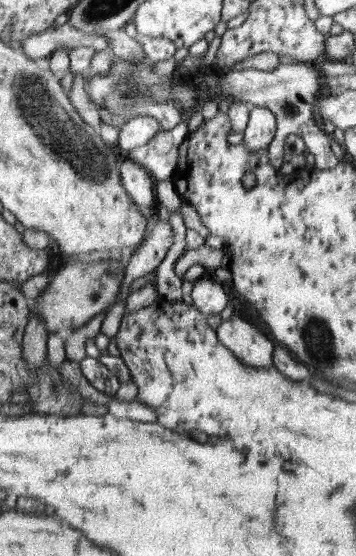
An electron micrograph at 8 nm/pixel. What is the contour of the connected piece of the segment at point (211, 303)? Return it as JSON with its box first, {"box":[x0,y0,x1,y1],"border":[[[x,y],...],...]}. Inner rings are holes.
{"box":[191,277,229,316],"border":[[[203,277],[194,281],[191,292],[193,305],[206,316],[221,313],[229,302],[229,296],[223,289],[223,285],[209,278]]]}

